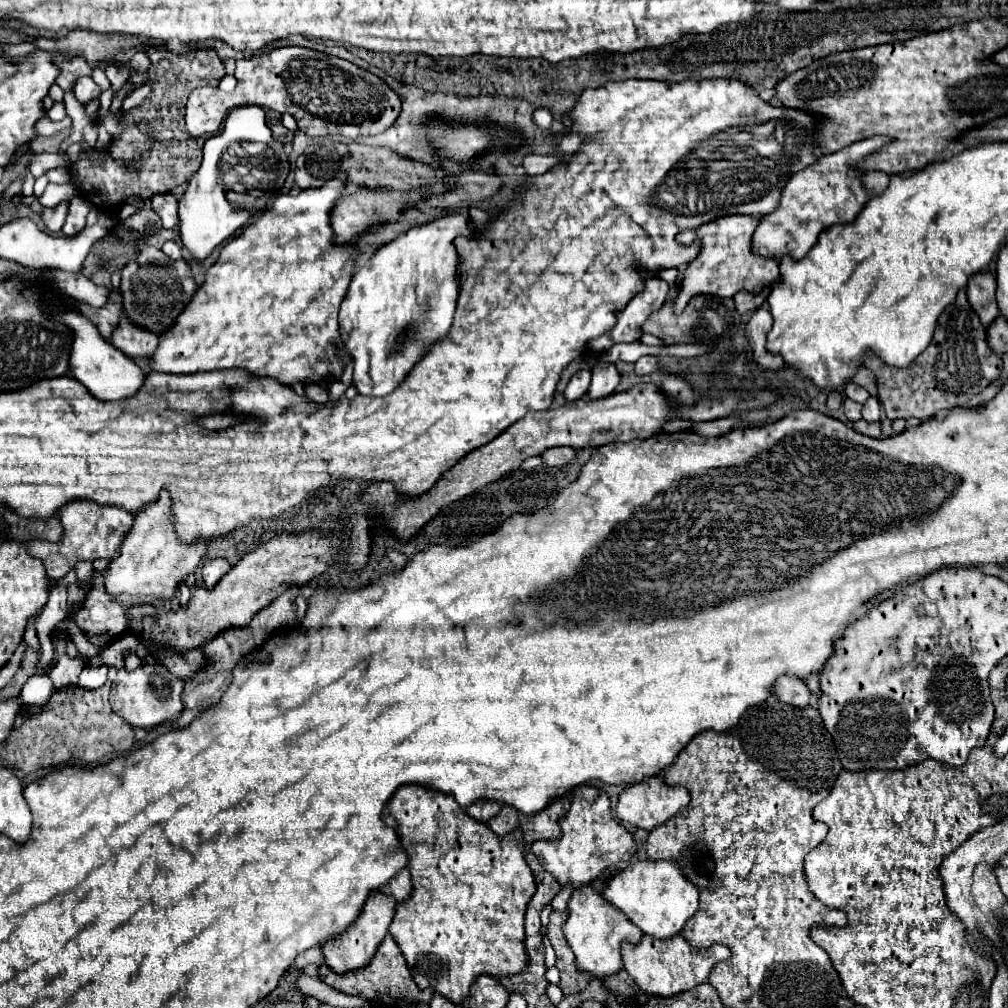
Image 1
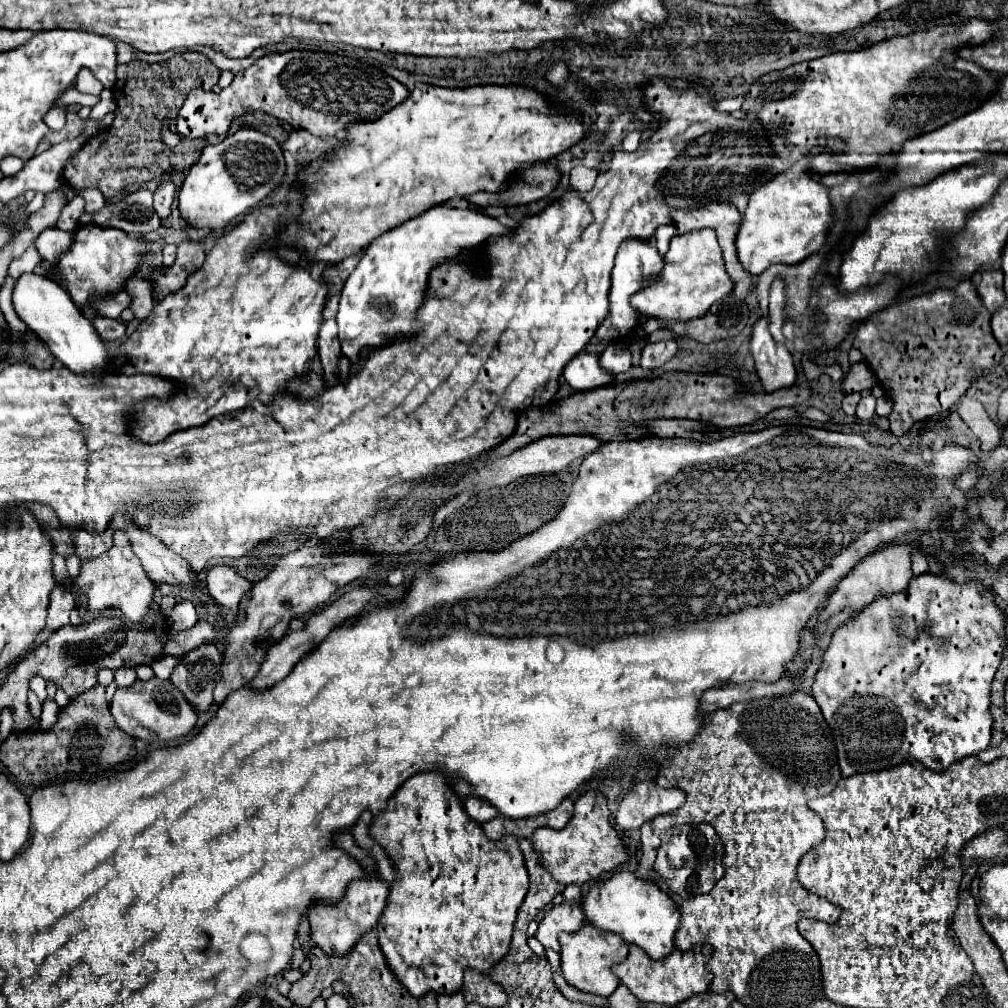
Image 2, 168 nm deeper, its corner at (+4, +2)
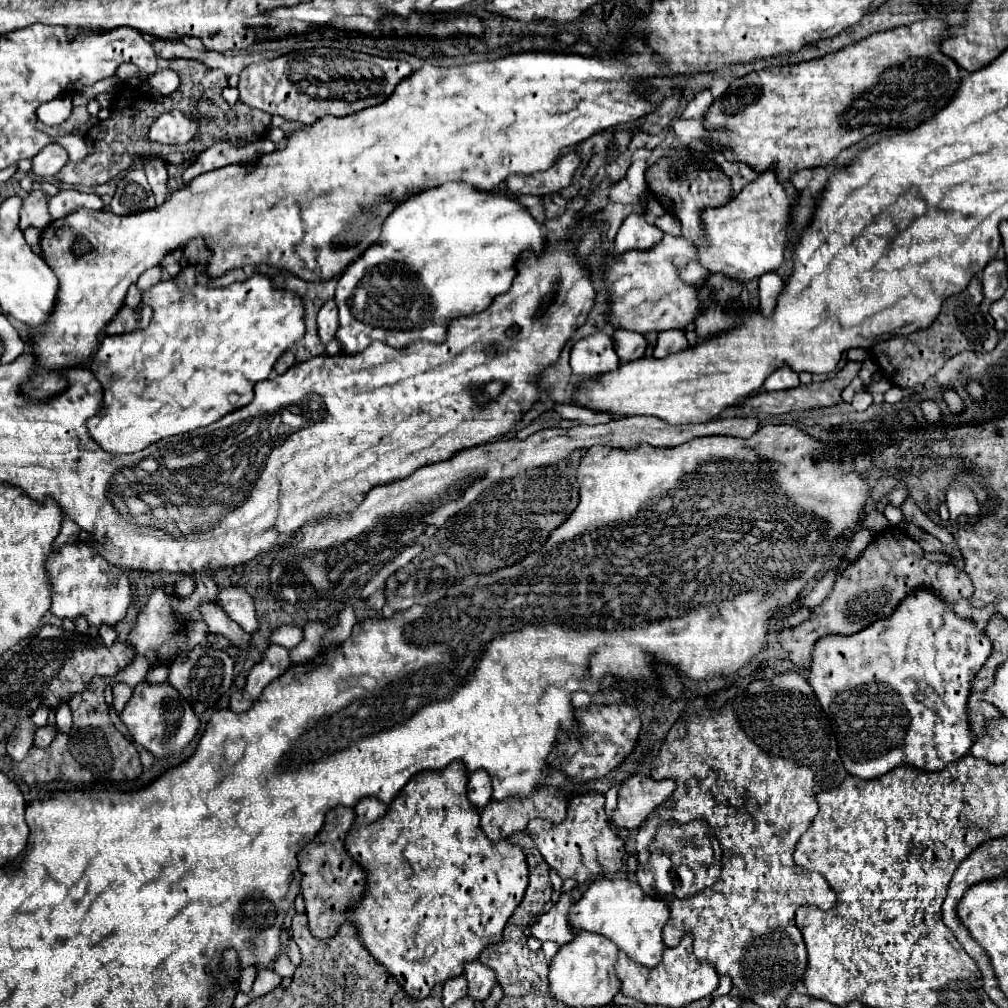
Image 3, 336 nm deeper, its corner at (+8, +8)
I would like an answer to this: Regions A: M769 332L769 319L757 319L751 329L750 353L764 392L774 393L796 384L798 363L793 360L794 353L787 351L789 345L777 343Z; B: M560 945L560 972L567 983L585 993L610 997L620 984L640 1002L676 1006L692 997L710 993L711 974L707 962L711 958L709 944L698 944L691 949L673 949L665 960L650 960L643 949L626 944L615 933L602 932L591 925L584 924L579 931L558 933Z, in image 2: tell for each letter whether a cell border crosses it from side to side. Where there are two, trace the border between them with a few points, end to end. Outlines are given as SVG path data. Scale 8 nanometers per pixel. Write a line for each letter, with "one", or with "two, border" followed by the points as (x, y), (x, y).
A: one
B: two, border (630, 945), (627, 949), (626, 957), (611, 968), (620, 983)

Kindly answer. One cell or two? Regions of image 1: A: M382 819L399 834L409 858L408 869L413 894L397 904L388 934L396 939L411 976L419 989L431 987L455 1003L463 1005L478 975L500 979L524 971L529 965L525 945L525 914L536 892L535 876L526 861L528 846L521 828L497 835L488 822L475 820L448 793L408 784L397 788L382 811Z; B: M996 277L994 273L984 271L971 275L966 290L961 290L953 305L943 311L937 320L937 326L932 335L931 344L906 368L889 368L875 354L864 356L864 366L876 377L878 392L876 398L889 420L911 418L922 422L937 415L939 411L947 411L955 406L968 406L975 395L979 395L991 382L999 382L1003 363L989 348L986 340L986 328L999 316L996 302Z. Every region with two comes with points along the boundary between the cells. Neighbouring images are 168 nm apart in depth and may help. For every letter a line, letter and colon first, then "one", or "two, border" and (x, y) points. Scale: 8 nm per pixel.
A: one
B: two, border (966, 290), (965, 296), (969, 306), (985, 328)

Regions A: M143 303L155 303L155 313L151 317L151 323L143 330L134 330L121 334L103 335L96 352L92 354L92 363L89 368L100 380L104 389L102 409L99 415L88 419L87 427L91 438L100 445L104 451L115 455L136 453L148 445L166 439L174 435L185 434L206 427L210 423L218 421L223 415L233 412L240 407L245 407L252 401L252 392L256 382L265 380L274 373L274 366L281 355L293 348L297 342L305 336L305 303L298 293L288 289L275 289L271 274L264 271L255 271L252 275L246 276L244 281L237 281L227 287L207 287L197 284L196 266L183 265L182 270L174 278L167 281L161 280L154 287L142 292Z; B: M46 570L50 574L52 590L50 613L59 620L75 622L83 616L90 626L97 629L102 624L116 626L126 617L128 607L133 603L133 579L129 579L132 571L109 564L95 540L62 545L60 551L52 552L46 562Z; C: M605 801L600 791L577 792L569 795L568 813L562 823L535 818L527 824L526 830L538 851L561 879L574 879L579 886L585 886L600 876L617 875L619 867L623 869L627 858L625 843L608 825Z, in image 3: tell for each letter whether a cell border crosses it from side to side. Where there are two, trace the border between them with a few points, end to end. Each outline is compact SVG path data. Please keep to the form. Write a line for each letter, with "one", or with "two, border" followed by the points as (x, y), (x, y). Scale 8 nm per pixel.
A: one
B: one
C: one

